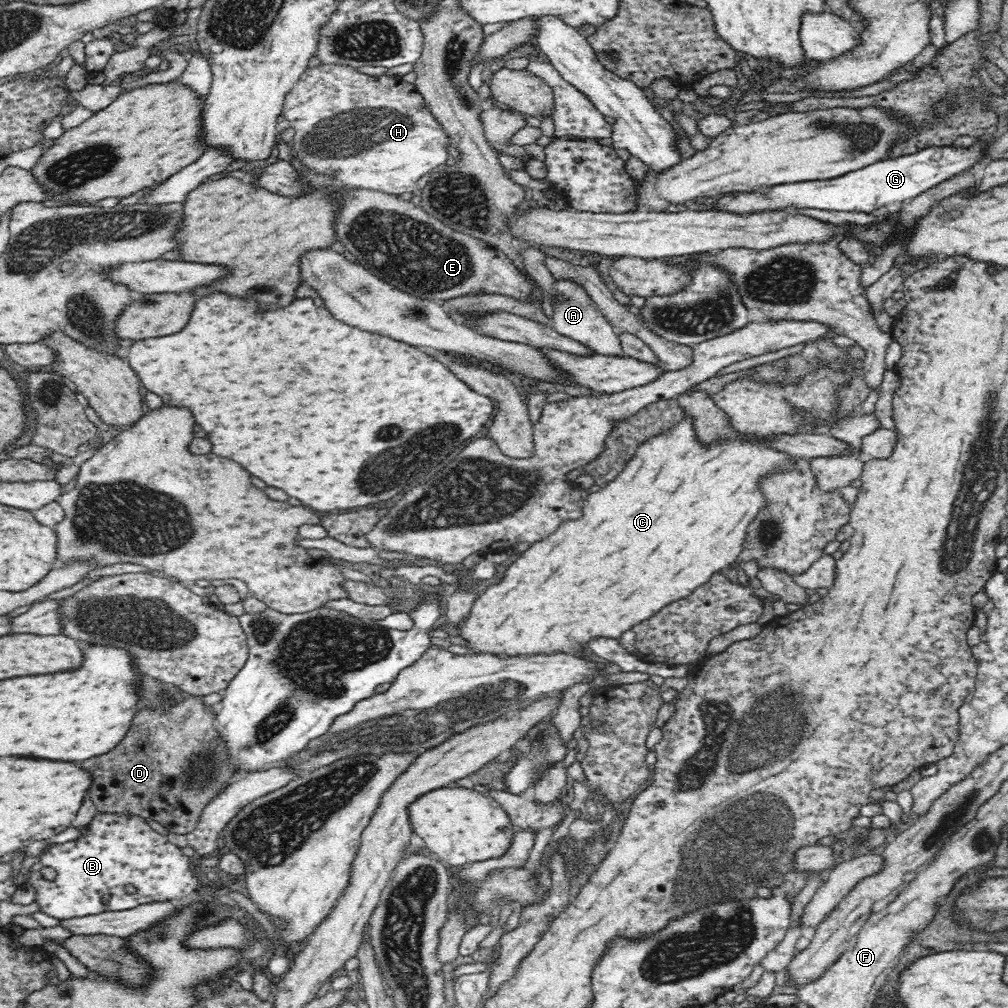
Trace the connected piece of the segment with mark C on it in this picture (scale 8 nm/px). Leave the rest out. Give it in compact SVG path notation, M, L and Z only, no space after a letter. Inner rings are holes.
M826 363L818 365L809 373L801 376L798 384L786 383L782 385L780 381L758 381L756 379L746 379L740 377L739 379L728 382L722 390L716 394L711 394L710 398L729 416L729 424L737 432L746 436L744 440L738 437L738 440L718 440L711 445L702 445L696 437L694 432L694 421L690 415L685 415L680 419L678 424L669 428L665 433L658 434L645 440L642 444L637 446L636 452L633 457L629 457L626 461L626 468L618 474L618 476L611 480L607 485L597 490L597 493L589 494L582 507L582 516L580 518L566 521L562 523L549 537L544 540L535 542L528 547L513 563L507 566L505 576L495 585L490 585L486 590L473 602L470 614L465 618L464 622L457 625L459 636L466 641L466 646L470 648L472 653L490 653L498 656L518 656L518 655L537 655L540 653L566 653L580 657L582 659L592 659L591 653L589 657L582 656L582 644L586 644L591 638L615 638L620 639L623 632L633 628L635 624L645 621L650 618L654 613L657 613L664 606L669 605L671 602L686 598L692 594L694 589L698 586L709 581L709 578L714 573L722 571L723 568L734 563L739 554L742 552L744 546L744 538L746 536L746 528L750 526L750 522L754 522L758 512L766 506L766 497L760 489L758 483L761 482L763 477L771 473L782 473L783 471L792 471L794 468L794 457L782 451L770 448L766 442L762 442L768 436L778 436L778 434L798 434L800 430L810 430L810 433L819 431L828 431L830 426L834 426L836 422L840 422L842 417L836 410L838 410L838 397L836 397L836 390L840 388L840 384L848 384L852 380L854 371L836 371L830 369ZM800 412L808 412L813 418L818 418L817 422L821 422L822 426L816 425L810 427L810 421L806 420L804 416L800 416Z

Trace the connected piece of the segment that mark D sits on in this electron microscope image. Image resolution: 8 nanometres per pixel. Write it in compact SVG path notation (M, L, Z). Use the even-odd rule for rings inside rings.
M174 686L168 687L166 695L176 699L178 704L158 710L139 710L132 718L126 738L118 746L108 754L80 762L80 766L96 776L92 778L87 792L98 813L124 814L154 820L170 833L185 835L195 829L204 808L218 794L218 788L229 785L239 775L234 774L230 757L226 757L226 744L214 727L217 707L206 706L201 697L182 693Z

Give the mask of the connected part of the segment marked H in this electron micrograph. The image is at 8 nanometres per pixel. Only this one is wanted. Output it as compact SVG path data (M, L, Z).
M322 63L308 67L301 74L294 88L284 97L281 114L290 121L292 153L301 166L314 173L332 175L344 187L400 195L417 190L416 182L421 176L448 160L446 146L450 145L450 137L424 104L417 87L399 76L386 73L370 76L352 66Z

